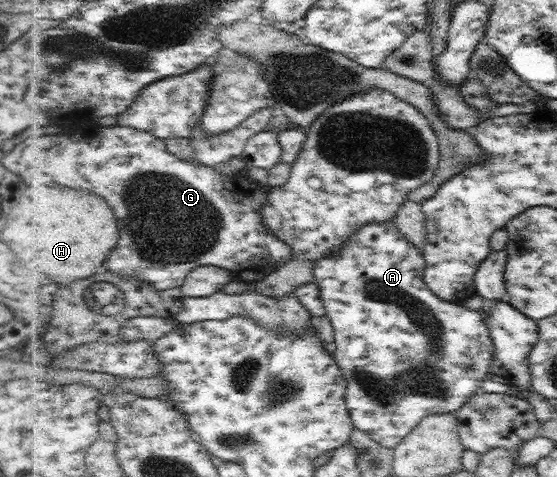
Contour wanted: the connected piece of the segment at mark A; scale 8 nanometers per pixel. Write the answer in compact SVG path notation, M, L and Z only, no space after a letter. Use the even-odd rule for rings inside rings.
M396 220L385 222L385 224L371 224L365 226L363 230L354 234L340 250L339 254L332 253L328 257L319 259L315 262L314 271L316 283L321 287L322 295L328 315L333 321L336 342L334 354L337 364L344 369L349 381L348 403L352 412L352 417L356 428L368 432L377 442L390 447L397 448L428 416L445 413L455 413L463 409L465 404L473 398L473 395L481 391L482 383L490 373L491 364L496 361L495 346L489 334L488 323L486 322L486 311L471 310L465 303L454 303L441 298L441 295L428 285L426 270L428 260L424 249L420 249L412 243L399 228Z

